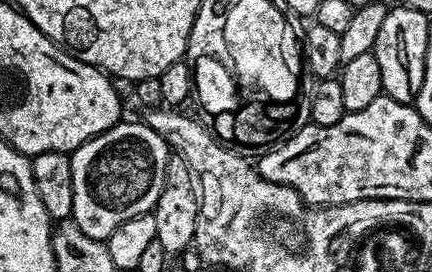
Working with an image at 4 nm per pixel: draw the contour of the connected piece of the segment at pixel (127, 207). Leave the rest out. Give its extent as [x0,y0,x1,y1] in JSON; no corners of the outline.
[70,121,172,240]

